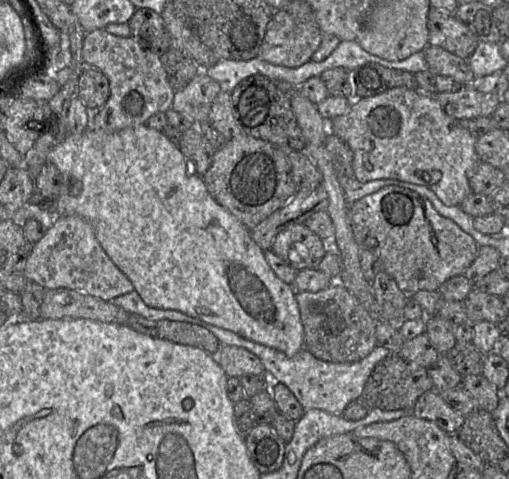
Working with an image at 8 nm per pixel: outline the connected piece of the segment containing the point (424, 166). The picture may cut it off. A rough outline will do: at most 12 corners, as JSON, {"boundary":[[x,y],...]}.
{"boundary":[[394,88],[328,122],[353,177],[472,192],[476,138],[434,95]]}

